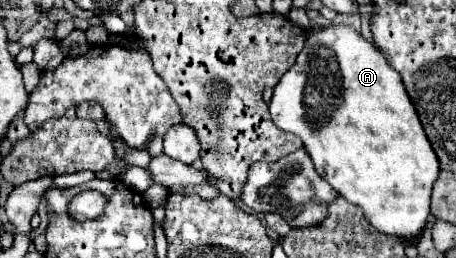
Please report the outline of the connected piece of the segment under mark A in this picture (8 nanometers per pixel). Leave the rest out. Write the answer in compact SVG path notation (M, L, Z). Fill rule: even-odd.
M330 25L306 39L294 67L274 87L270 113L282 131L290 131L302 139L316 171L338 195L360 207L368 223L380 233L414 241L426 229L432 215L432 187L440 175L440 161L422 129L402 79L388 65L386 57L352 27Z

